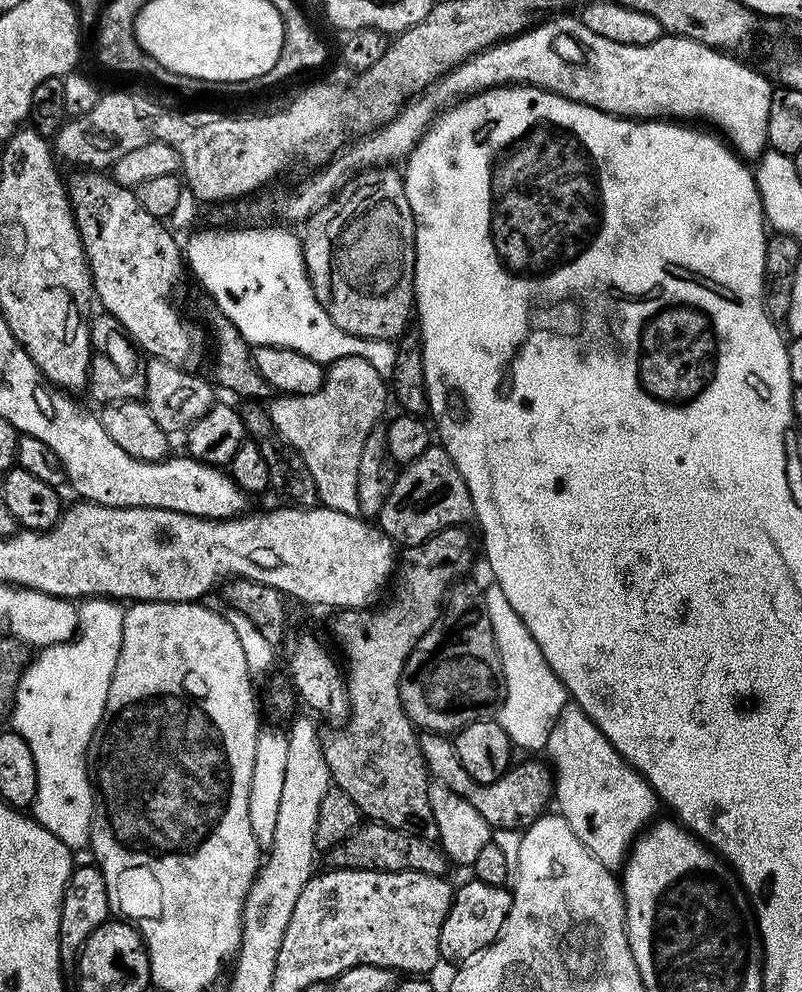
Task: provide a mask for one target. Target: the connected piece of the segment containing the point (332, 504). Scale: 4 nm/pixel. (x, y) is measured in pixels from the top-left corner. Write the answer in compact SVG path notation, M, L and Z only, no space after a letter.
M351 356L350 358L338 358L337 360L332 361L331 364L327 365L321 388L313 393L308 393L305 396L280 394L267 401L266 409L269 414L269 418L272 420L275 431L279 432L284 441L287 442L289 446L298 453L298 455L300 455L302 462L306 462L306 466L310 470L310 478L314 478L314 486L316 487L316 495L319 503L323 505L323 507L333 508L342 514L350 514L351 516L355 516L359 513L358 461L360 455L362 454L362 445L366 443L366 434L370 434L370 430L381 423L380 415L383 414L384 407L387 406L388 402L390 404L390 388L386 383L385 377L380 376L378 374L378 370L374 370L374 366L370 366L370 362L366 362L366 358L358 358L357 356Z

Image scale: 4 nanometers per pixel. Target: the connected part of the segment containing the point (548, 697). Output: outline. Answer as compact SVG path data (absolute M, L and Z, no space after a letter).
M494 582L489 583L483 594L504 671L504 690L498 705L500 725L517 749L525 748L528 754L539 753L546 748L555 720L564 705L569 703L568 691L554 670L550 670L546 658L542 658L542 650L538 650L538 642L534 642L534 634L530 634L530 630L526 630L526 622L514 614L514 606L506 602L506 594L502 594L500 587Z

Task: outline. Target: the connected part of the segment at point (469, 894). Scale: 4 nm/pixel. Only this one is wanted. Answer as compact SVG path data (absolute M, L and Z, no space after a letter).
M468 878L461 888L453 891L446 922L442 922L442 934L438 934L441 961L449 960L452 966L459 966L489 948L498 938L502 922L506 922L506 914L510 914L511 905L512 893L505 885L490 886L481 880Z

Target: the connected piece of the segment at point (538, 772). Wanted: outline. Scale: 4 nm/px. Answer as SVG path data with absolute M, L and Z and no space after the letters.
M421 731L419 737L422 758L428 767L429 777L435 783L446 786L446 790L454 790L454 794L466 798L466 802L470 802L470 806L474 806L474 810L478 810L478 814L486 818L492 829L523 830L549 811L554 800L554 772L547 763L544 765L542 761L536 760L540 758L524 758L528 760L521 764L513 763L502 778L498 778L493 784L483 784L466 774L466 766L462 766L458 758L458 750L451 735Z

